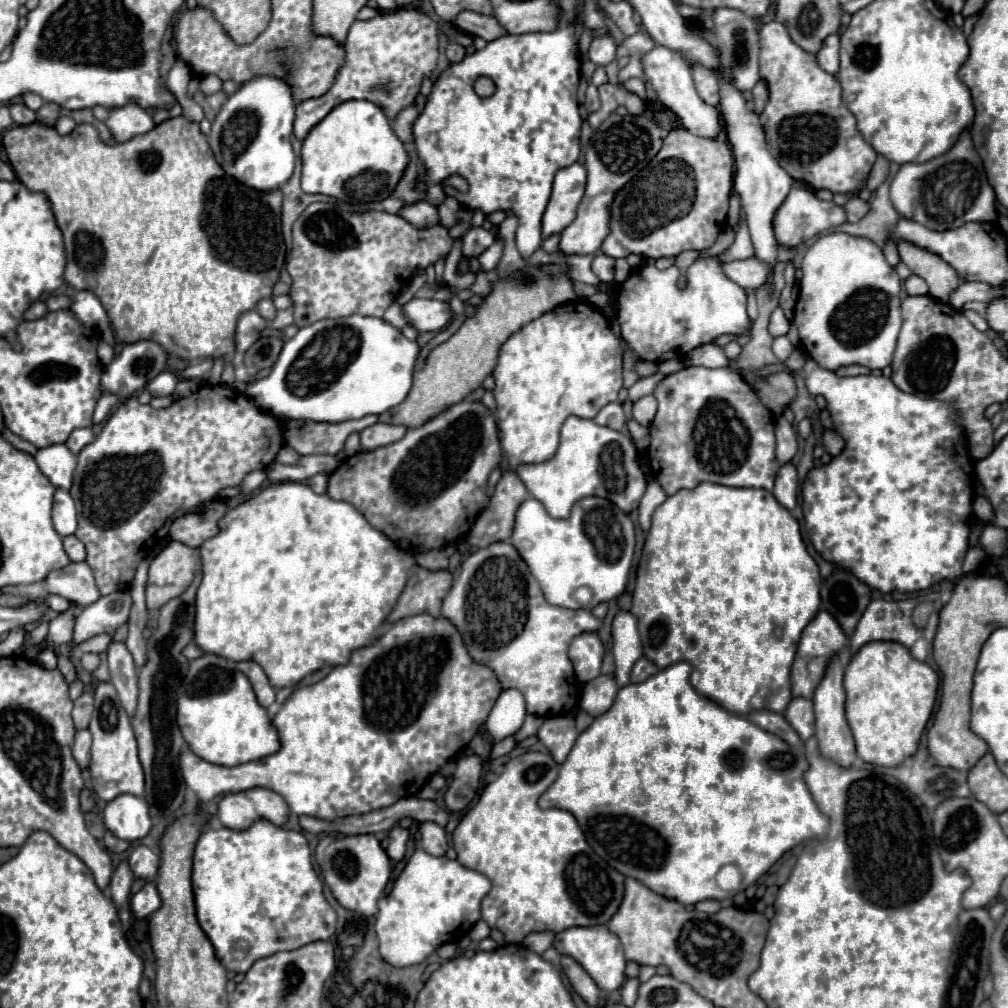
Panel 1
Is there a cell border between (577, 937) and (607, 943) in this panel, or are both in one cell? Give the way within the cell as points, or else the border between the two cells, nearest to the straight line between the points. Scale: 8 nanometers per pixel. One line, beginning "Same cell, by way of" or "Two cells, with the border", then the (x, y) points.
Same cell, by way of (600, 935)

